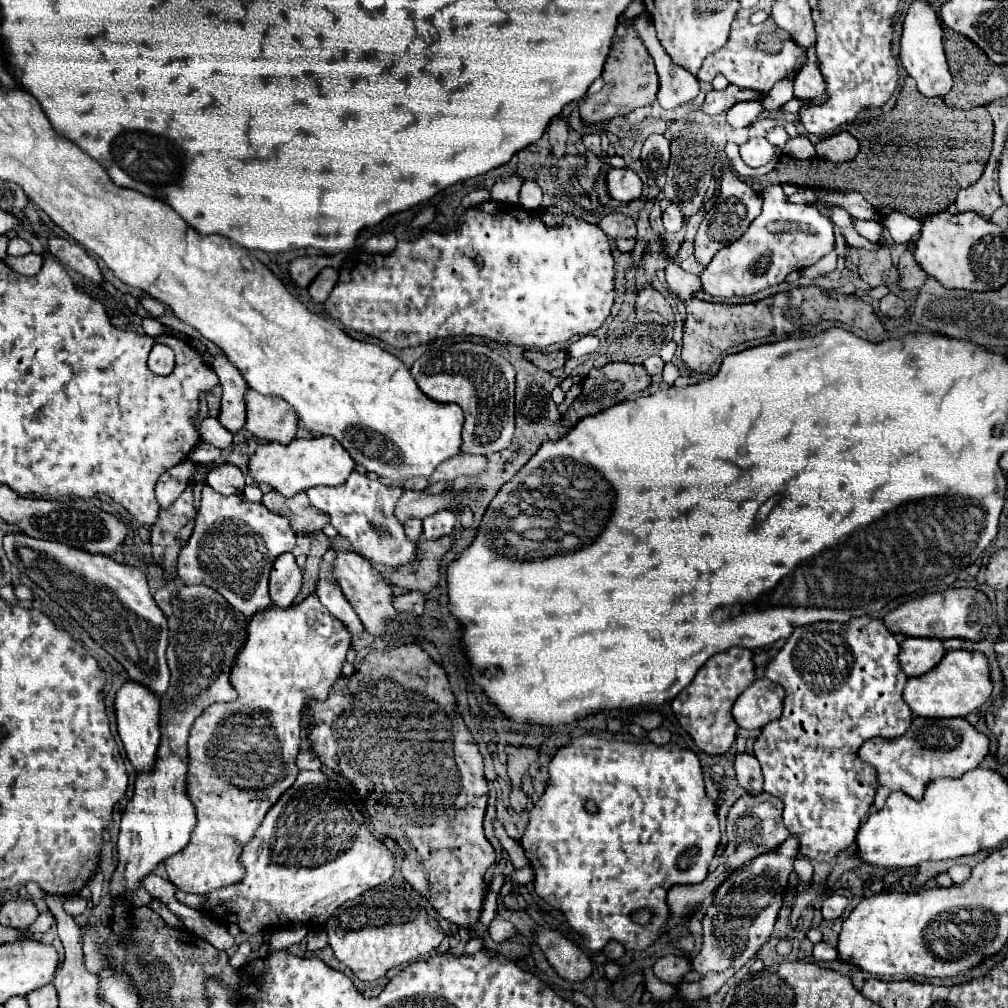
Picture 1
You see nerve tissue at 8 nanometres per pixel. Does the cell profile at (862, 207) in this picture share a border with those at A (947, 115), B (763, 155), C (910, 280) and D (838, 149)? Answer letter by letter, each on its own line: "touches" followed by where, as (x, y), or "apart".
A: touches (858, 193)
B: apart
C: apart
D: apart

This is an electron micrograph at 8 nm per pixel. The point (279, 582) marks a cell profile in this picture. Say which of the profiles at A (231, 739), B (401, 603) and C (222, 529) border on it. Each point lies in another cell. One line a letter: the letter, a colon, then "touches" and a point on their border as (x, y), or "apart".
A: touches (281, 607)
B: apart
C: touches (269, 576)

